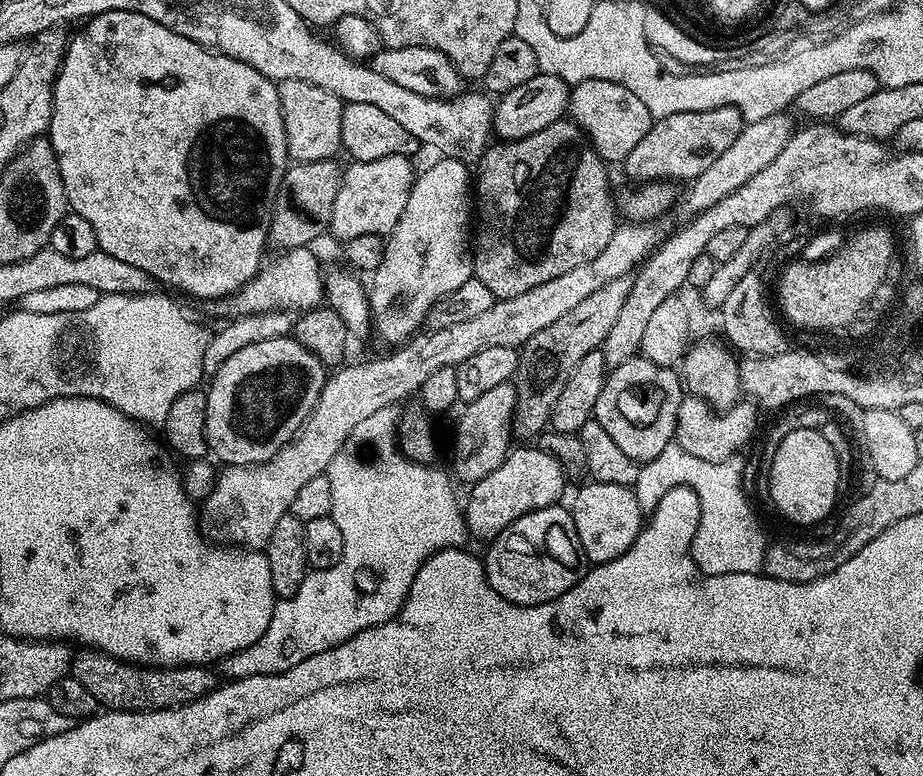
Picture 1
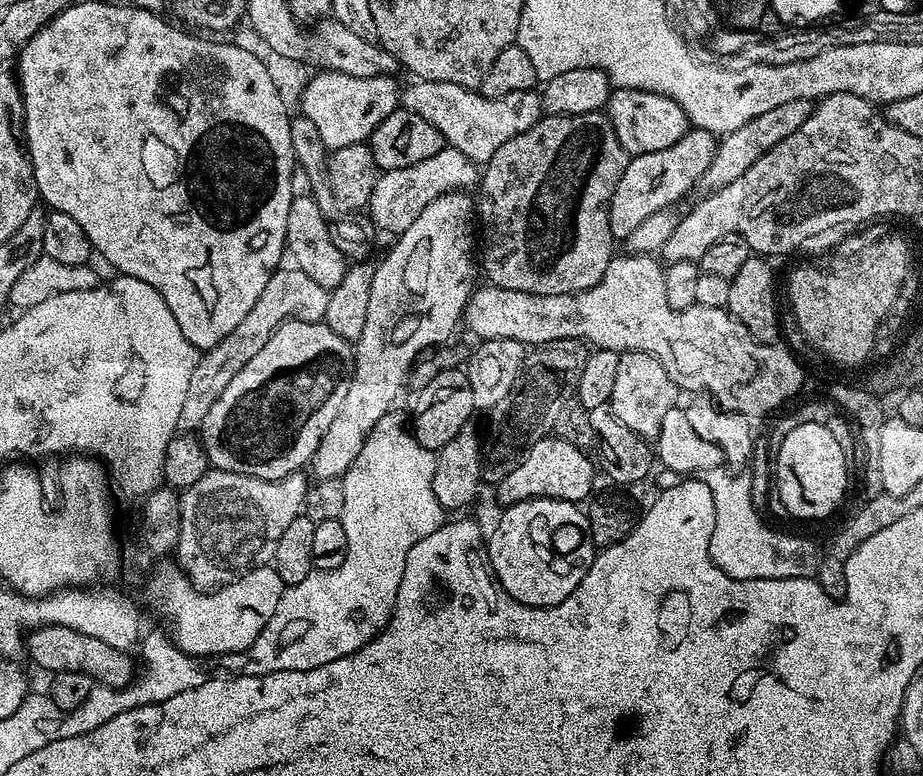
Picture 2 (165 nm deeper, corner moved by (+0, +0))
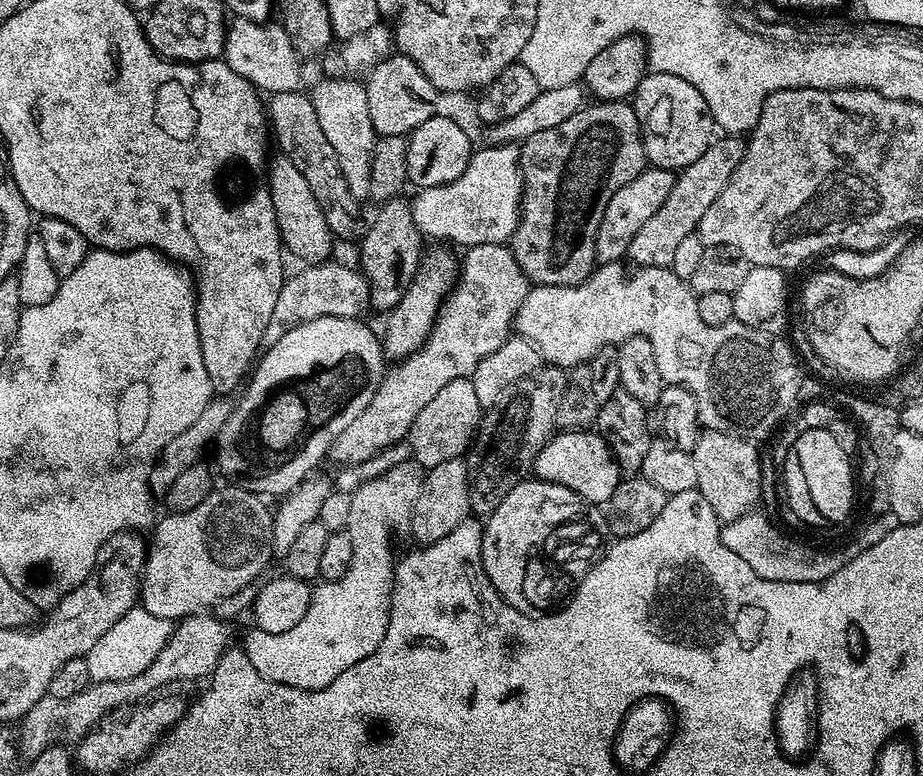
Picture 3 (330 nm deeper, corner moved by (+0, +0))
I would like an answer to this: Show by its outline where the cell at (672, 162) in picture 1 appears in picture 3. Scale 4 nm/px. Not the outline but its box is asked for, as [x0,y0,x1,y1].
[596,167,677,264]

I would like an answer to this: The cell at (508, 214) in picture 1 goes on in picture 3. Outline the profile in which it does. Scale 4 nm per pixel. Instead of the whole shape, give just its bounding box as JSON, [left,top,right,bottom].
[510,100,646,286]

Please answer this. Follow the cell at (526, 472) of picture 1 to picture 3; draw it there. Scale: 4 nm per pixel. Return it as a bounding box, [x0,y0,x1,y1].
[531,430,622,506]

